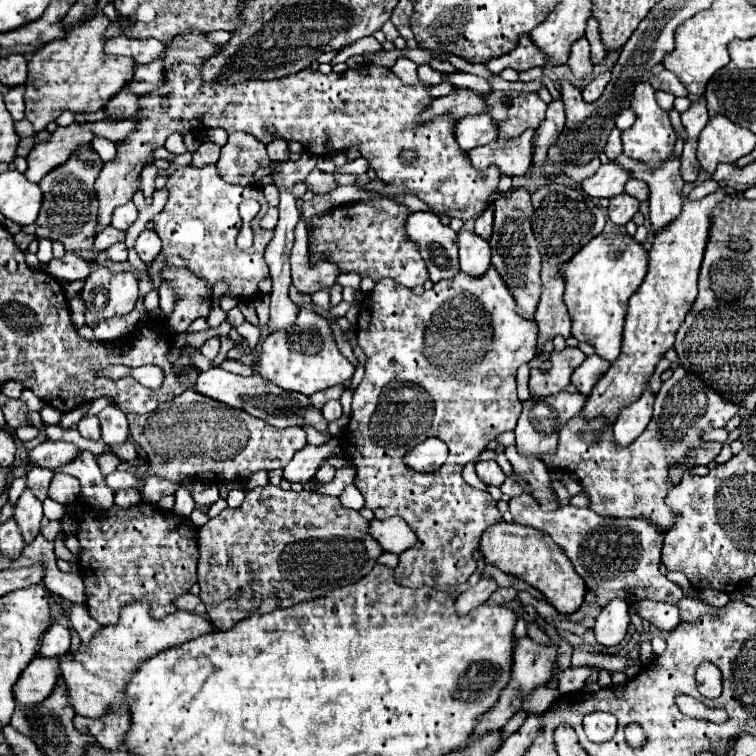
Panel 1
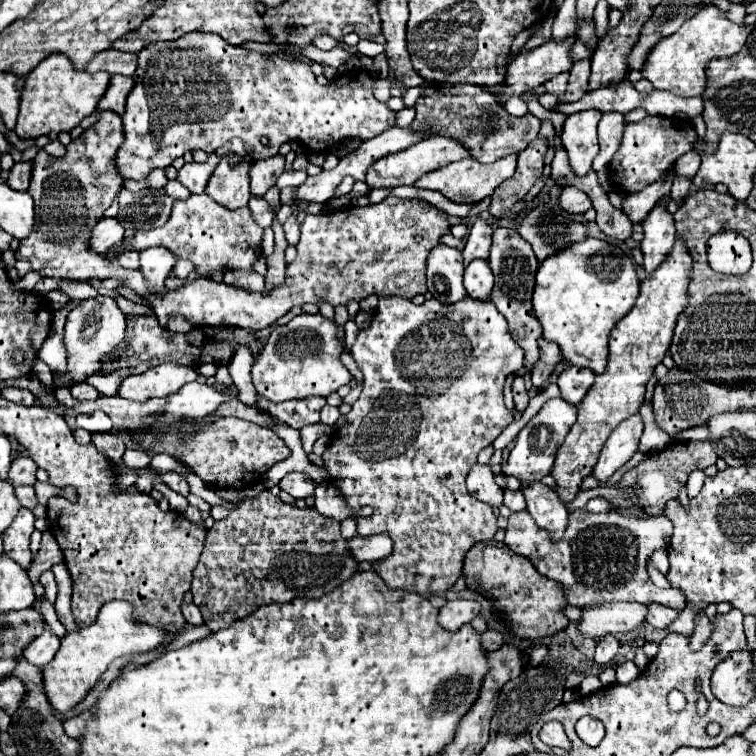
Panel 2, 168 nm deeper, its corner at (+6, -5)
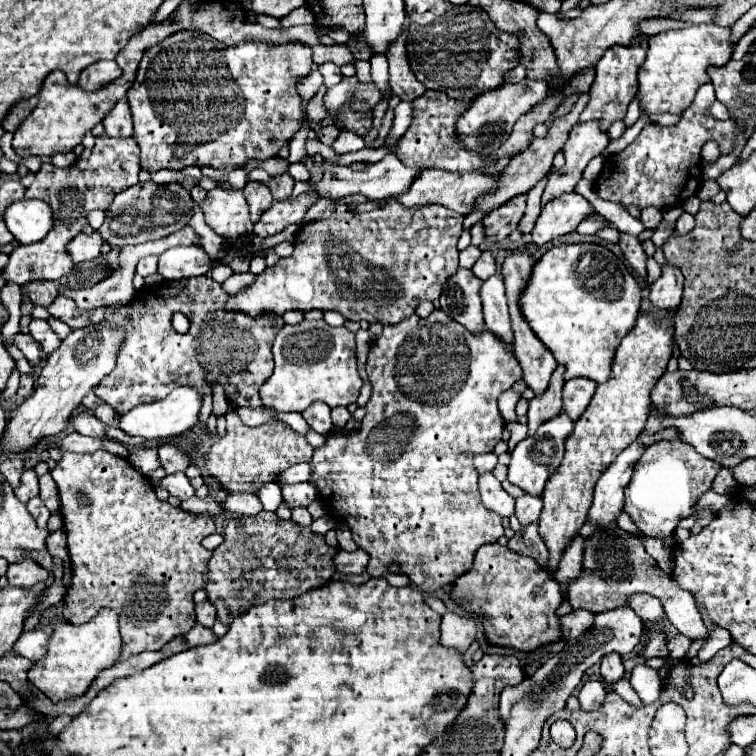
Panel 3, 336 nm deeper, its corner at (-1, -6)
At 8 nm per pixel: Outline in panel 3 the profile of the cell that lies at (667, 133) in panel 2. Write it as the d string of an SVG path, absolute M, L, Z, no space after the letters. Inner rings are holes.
M711 83L701 85L695 101L683 113L683 119L677 125L661 127L651 123L621 153L607 155L603 171L595 181L597 195L605 201L621 205L623 209L635 205L639 209L655 207L659 211L675 207L685 197L695 195L701 183L701 175L699 175L701 147L707 141L715 141L719 145L721 155L729 155L735 149L735 141L739 133L735 121L717 121L709 113L713 101L715 101L715 91Z

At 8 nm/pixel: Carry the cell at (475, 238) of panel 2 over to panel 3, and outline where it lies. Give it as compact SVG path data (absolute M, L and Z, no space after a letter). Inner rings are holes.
M483 251L483 255L477 259L477 263L473 265L473 273L483 281L489 279L491 275L495 275L495 259L489 251Z

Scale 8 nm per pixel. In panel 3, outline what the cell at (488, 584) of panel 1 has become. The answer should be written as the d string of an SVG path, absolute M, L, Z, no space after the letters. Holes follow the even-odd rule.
M445 613L441 621L441 639L439 643L449 649L465 653L475 641L475 621L471 617L459 617L455 613Z

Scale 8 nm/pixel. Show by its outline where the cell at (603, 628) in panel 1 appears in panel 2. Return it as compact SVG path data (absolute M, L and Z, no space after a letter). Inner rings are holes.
M606 634L606 636L602 636L602 638L598 640L598 644L596 644L594 660L596 660L598 664L602 664L602 666L604 666L604 664L608 664L608 662L616 656L618 648L620 648L620 642L616 640L616 636Z

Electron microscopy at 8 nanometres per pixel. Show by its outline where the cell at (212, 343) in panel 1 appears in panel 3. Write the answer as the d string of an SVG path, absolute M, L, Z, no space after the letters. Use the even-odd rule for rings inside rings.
M213 385L213 415L215 417L221 417L225 415L229 409L229 403L223 395L223 387L221 385Z

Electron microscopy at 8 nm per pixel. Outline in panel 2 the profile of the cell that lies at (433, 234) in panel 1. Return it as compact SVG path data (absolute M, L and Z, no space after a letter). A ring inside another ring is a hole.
M436 244L426 262L426 278L428 278L428 292L440 302L458 302L466 296L462 284L464 272L464 258L458 248Z

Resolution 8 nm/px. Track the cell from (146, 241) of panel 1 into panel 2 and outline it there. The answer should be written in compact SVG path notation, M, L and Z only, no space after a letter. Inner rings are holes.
M164 248L140 250L140 270L146 276L146 280L152 282L152 290L158 290L160 286L164 286L164 280L172 270L174 262L176 262L176 256Z

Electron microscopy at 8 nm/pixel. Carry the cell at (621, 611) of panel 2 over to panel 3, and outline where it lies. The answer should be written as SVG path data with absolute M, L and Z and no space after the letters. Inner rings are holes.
M571 611L569 615L561 617L561 631L563 631L563 639L571 637L579 637L587 627L591 627L591 619L595 615L587 613L587 611Z

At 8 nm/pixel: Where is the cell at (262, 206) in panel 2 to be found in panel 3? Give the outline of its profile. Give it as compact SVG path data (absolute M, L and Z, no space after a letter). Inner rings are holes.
M303 193L295 201L273 201L273 205L255 223L253 233L259 237L269 237L281 233L287 225L303 225L305 209L309 209L315 201L315 193Z

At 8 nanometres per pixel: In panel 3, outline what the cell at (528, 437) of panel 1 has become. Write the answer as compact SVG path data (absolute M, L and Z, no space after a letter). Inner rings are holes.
M561 413L557 415L555 419L549 419L547 423L543 423L537 433L533 437L527 437L523 439L511 453L511 463L509 463L509 475L507 479L521 487L525 493L533 495L533 497L541 497L543 493L543 487L545 487L545 481L551 477L551 473L555 473L555 469L559 467L561 459L563 459L563 443L565 443L565 437L573 431L573 421Z

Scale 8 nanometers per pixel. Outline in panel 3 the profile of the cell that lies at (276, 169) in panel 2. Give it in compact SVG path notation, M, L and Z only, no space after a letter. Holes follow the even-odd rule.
M249 181L245 185L245 189L243 189L243 195L245 195L247 205L249 205L251 223L257 223L257 219L261 217L261 213L271 207L273 195L271 195L269 187L265 183L259 183L259 181Z

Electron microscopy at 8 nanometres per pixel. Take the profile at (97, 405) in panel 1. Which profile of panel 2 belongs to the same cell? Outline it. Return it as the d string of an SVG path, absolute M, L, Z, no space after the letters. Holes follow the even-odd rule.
M168 362L168 364L154 366L144 374L128 376L120 384L116 396L126 400L140 400L140 402L146 398L170 396L176 394L176 390L180 390L186 382L196 380L196 376L198 376L196 366Z

